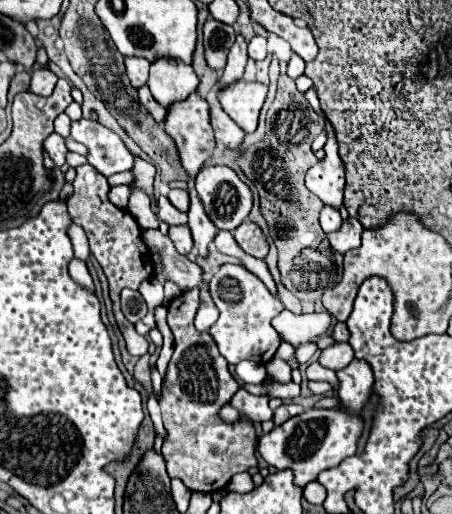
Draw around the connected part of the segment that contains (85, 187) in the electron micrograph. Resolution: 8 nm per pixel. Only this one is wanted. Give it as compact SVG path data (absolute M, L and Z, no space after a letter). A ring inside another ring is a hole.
M89 163L77 167L73 187L73 197L67 199L69 213L71 213L73 221L85 229L91 253L99 261L99 265L103 267L103 271L109 279L109 293L111 293L111 301L113 301L115 319L117 319L117 325L119 325L119 329L127 341L127 349L131 351L131 329L123 329L125 317L123 317L121 307L119 307L119 293L123 287L139 289L139 285L143 281L151 279L153 263L151 263L149 249L143 245L141 229L139 229L137 221L133 219L133 215L127 209L119 209L117 205L113 205L109 201L109 189L111 187L107 183L107 177L99 175L99 171L95 171L95 167L91 167ZM83 195L85 195L85 199L83 199ZM147 271L149 271L149 275L147 275Z

